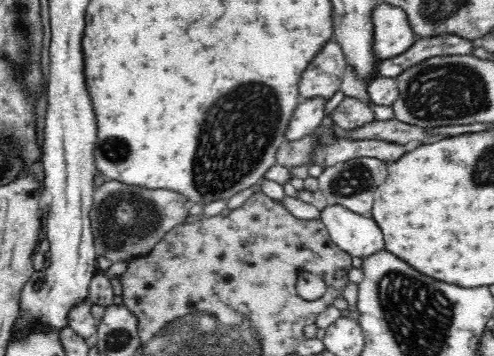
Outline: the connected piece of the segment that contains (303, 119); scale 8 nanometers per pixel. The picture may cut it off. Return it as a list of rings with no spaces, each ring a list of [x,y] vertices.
[[[310,98],[302,100],[294,109],[289,120],[285,138],[286,141],[305,140],[318,132],[318,128],[325,124],[324,104],[328,100],[321,98]]]

